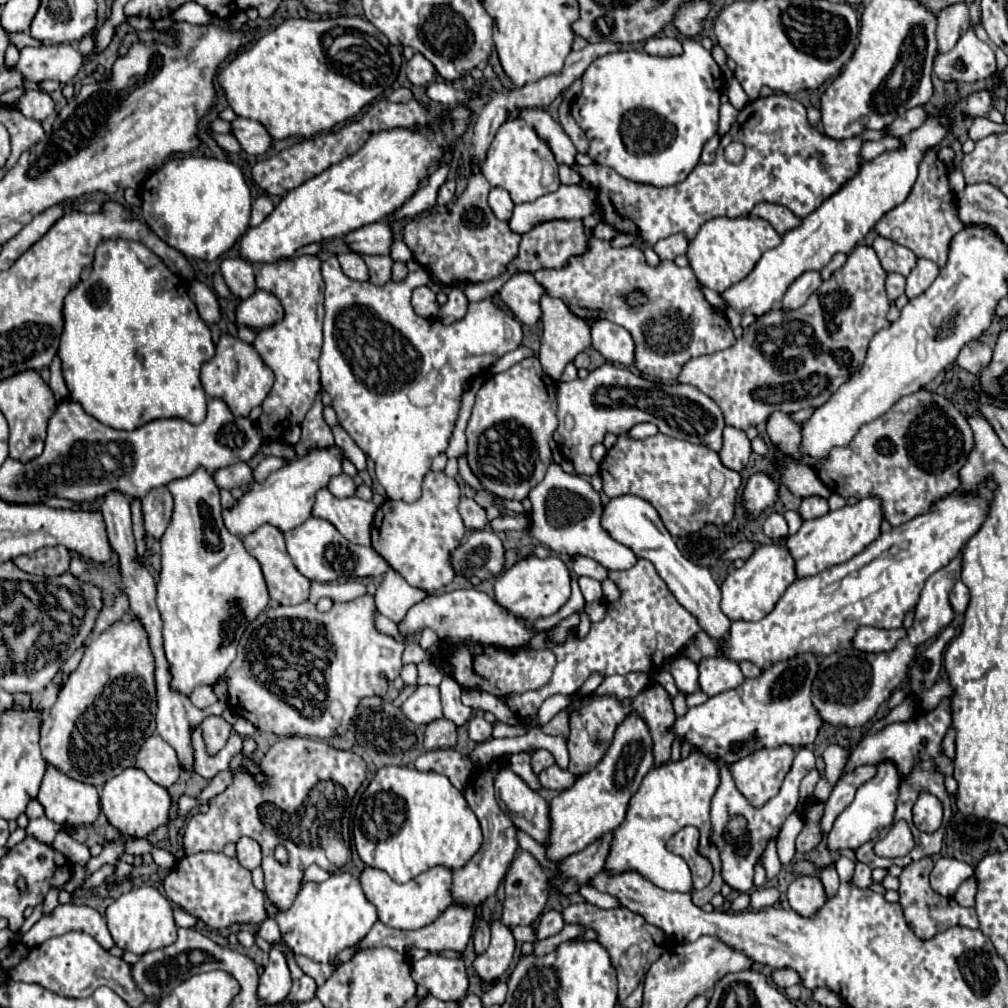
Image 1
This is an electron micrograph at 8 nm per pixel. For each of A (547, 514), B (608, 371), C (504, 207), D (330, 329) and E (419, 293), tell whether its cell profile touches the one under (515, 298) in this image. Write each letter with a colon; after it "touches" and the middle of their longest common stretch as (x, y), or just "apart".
A: apart
B: apart
C: apart
D: touches (508, 309)
E: apart

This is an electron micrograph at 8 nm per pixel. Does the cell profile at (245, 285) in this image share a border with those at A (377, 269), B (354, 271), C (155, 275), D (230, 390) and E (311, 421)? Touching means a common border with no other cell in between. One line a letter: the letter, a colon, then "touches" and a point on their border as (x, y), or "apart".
A: apart
B: apart
C: apart
D: apart
E: apart

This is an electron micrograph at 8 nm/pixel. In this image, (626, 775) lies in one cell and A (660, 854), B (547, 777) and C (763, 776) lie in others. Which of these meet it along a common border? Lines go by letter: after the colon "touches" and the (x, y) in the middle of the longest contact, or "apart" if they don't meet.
A: touches (632, 798)
B: touches (568, 787)
C: apart

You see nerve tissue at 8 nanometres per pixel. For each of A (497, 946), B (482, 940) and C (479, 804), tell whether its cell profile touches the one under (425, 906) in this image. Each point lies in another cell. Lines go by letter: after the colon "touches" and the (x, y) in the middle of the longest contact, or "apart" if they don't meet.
A: apart
B: apart
C: touches (451, 885)

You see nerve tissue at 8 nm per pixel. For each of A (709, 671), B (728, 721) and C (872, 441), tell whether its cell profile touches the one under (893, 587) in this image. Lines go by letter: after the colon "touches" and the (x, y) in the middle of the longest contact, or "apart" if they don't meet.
A: touches (729, 659)
B: touches (792, 656)
C: touches (926, 512)

